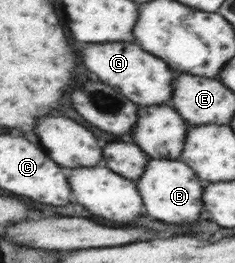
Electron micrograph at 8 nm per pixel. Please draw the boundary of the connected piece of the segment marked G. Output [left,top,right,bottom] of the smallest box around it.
[83,41,175,107]

